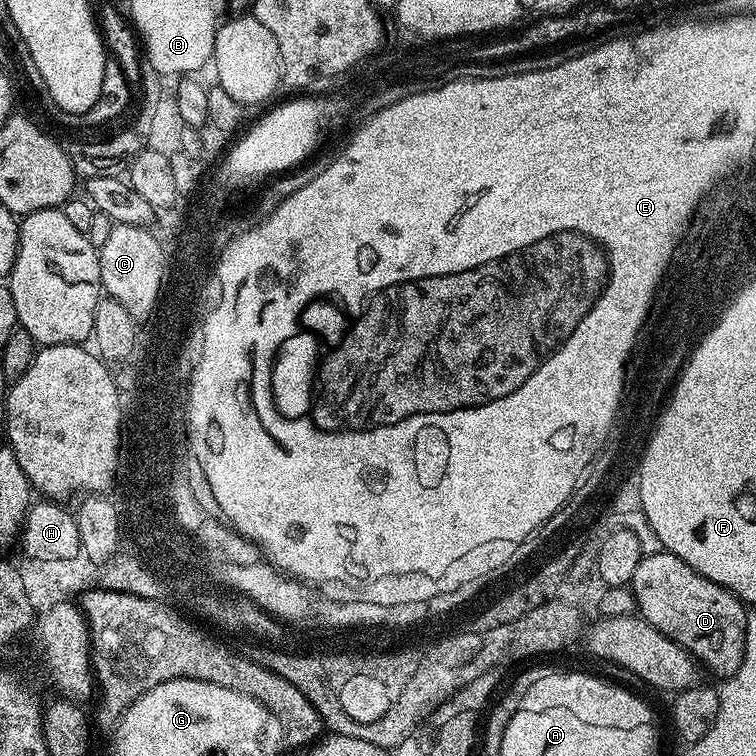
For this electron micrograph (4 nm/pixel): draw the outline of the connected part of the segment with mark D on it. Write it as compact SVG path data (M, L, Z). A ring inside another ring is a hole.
M665 551L641 555L630 589L639 615L654 626L654 630L681 644L705 669L712 668L719 678L736 675L746 646L749 613L744 601L721 584L695 572L673 552Z

